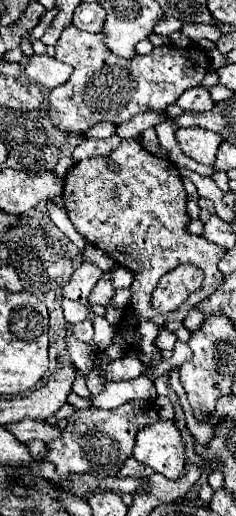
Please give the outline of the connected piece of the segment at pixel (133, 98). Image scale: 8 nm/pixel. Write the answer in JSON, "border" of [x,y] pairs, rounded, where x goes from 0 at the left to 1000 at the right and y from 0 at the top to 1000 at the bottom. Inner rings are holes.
{"border":[[[292,47],[267,58],[250,81],[233,85],[233,112],[275,124],[301,124],[309,143],[275,163],[216,174],[216,182],[208,182],[208,233],[225,236],[225,244],[242,252],[318,256],[318,260],[360,260],[394,240],[436,236],[436,233],[479,236],[479,240],[513,240],[513,236],[530,236],[597,217],[623,217],[623,213],[648,213],[648,217],[699,213],[792,171],[843,167],[886,136],[886,109],[852,93],[665,89],[665,93],[648,93],[648,101],[631,109],[572,109],[564,116],[530,116],[530,112],[504,112],[453,97],[453,89],[436,85],[436,62],[419,62],[419,66],[352,62],[352,58],[318,54],[309,47]]]}

